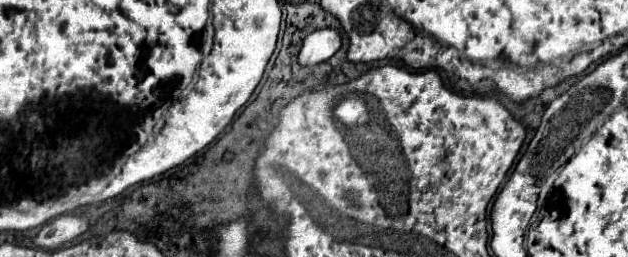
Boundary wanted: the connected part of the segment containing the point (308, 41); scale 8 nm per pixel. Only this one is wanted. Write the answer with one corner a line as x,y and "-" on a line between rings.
331,27
319,29
305,37
297,61
301,67
313,67
313,65
325,63
329,57
333,57
339,47
341,47
341,37
335,29
331,29

